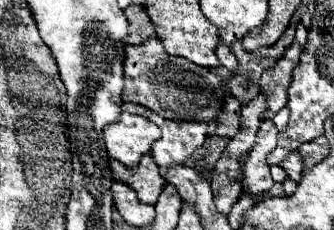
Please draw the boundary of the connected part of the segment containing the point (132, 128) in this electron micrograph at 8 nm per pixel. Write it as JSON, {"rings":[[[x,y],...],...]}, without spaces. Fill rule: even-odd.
{"rings":[[[122,113],[120,121],[104,127],[104,141],[108,155],[124,163],[126,167],[136,167],[144,153],[150,153],[150,147],[160,139],[160,129],[152,121]]]}

